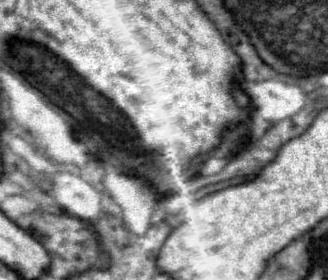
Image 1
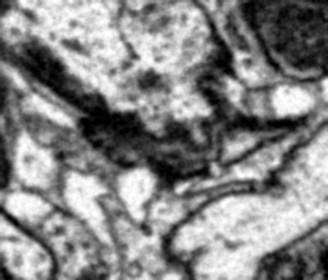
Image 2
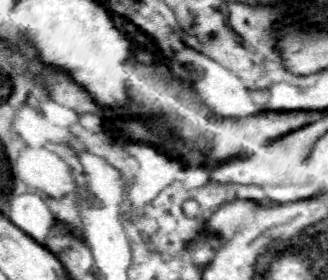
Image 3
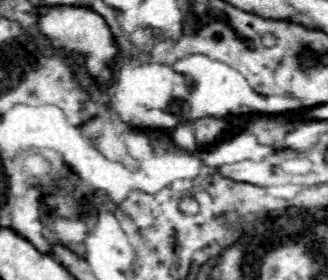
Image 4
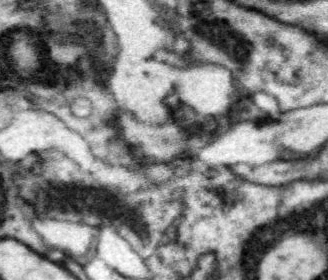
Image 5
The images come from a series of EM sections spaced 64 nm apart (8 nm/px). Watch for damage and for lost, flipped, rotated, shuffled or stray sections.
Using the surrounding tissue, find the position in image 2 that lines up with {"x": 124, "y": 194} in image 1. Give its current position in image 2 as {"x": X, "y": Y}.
{"x": 123, "y": 190}

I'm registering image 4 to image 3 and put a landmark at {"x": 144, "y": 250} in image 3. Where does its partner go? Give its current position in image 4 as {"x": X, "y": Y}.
{"x": 140, "y": 248}

